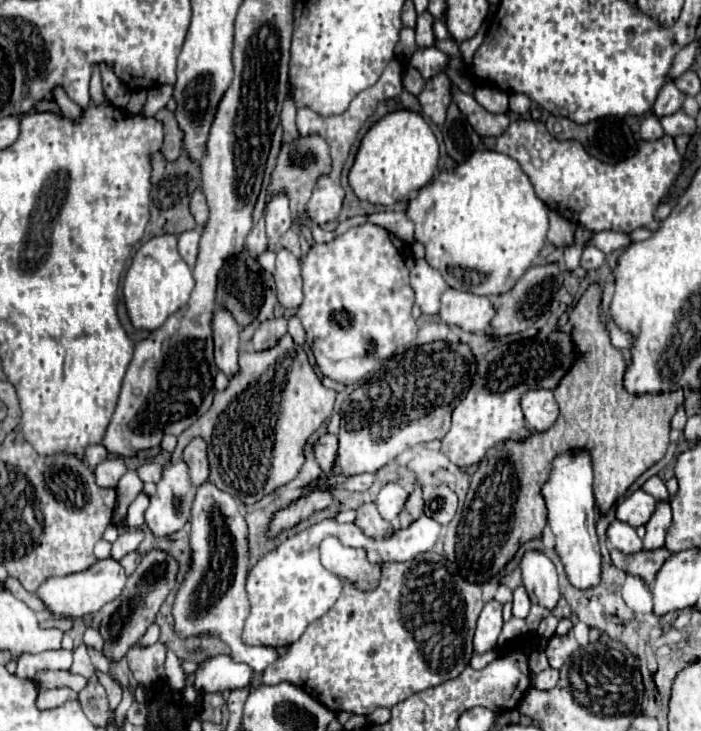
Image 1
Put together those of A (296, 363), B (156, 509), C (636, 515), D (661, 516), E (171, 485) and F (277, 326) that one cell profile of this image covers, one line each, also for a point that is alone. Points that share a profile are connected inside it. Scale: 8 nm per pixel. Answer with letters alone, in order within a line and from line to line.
A
B E
C
D
F

